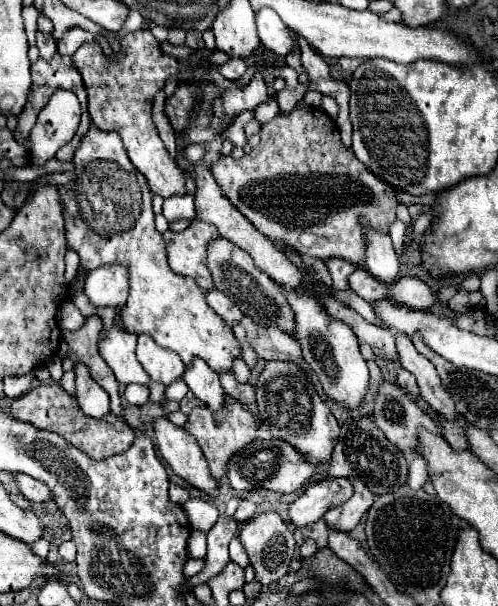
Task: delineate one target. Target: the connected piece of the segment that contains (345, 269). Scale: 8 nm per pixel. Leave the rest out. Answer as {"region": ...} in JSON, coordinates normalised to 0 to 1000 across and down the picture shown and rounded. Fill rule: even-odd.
{"region":[[[667,427],[659,431],[659,447],[667,454],[667,477],[675,480],[703,480],[699,474],[699,454],[715,444],[707,434],[691,434],[691,427]]]}

